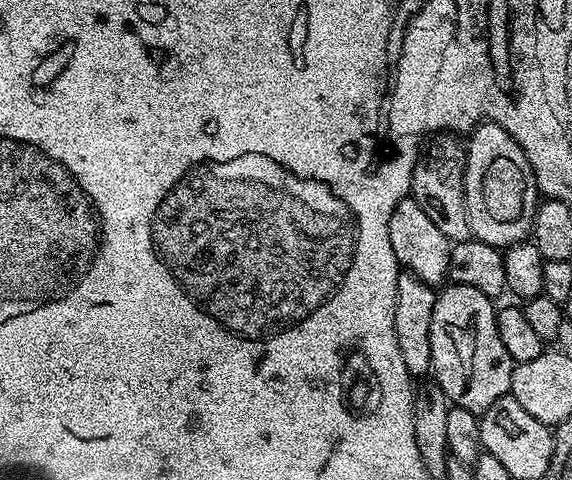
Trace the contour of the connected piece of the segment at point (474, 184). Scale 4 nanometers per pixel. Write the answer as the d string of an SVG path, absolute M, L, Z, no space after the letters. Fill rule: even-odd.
M492 121L477 125L467 138L464 154L464 190L466 215L470 219L472 237L475 240L497 247L517 245L520 241L529 240L538 204L536 175L532 172L531 163L526 159L524 149L518 147L516 140L505 129Z

